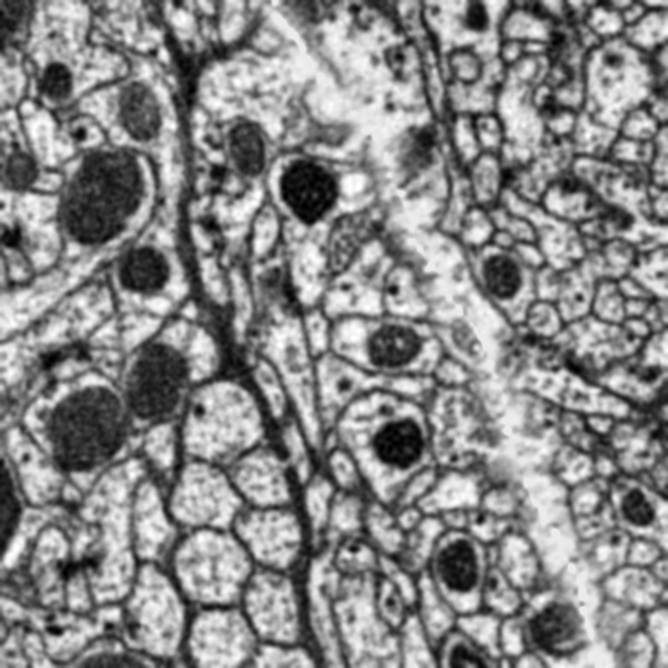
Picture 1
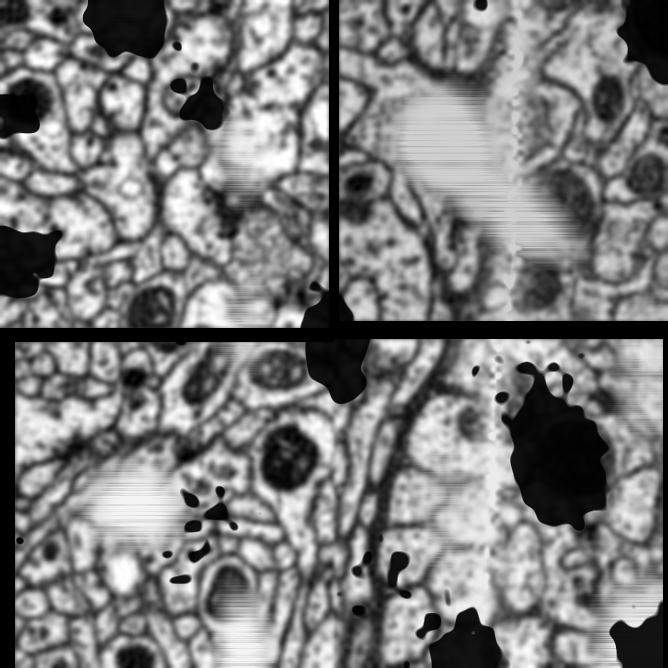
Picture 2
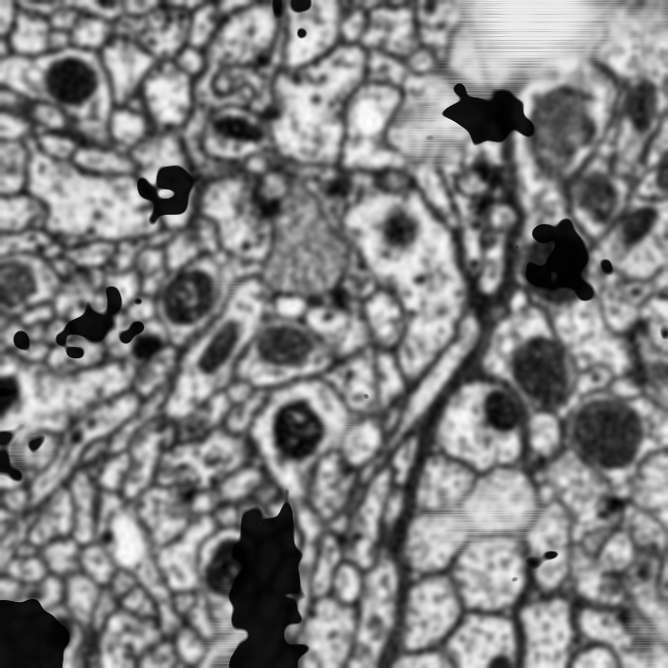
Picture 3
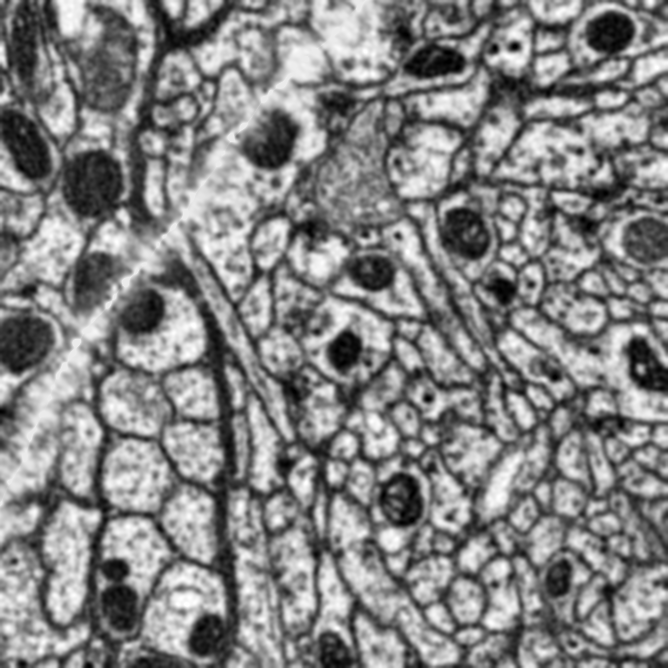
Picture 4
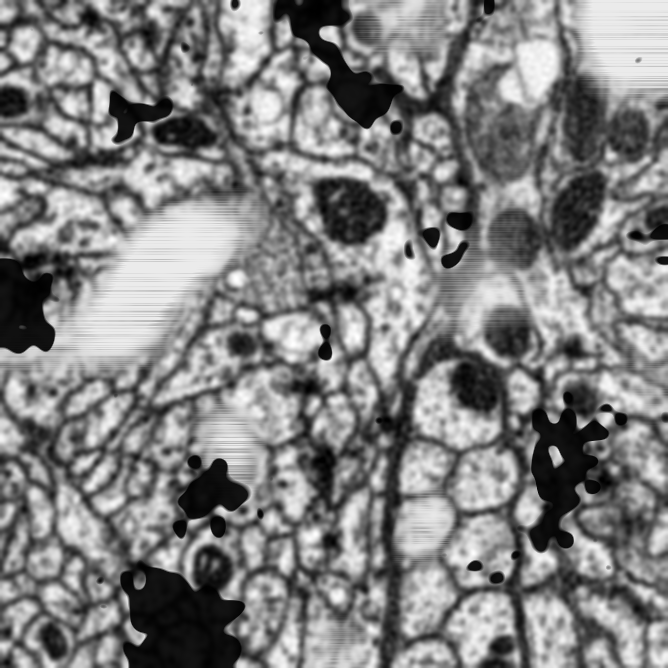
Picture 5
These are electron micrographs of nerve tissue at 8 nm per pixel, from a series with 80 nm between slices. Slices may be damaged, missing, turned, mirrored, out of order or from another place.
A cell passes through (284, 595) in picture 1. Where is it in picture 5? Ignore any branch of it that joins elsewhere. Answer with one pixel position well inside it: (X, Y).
(424, 595)

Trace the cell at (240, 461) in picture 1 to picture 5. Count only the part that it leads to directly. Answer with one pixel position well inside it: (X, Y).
(423, 465)

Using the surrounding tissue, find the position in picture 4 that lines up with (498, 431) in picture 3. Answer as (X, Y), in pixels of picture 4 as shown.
(147, 332)

